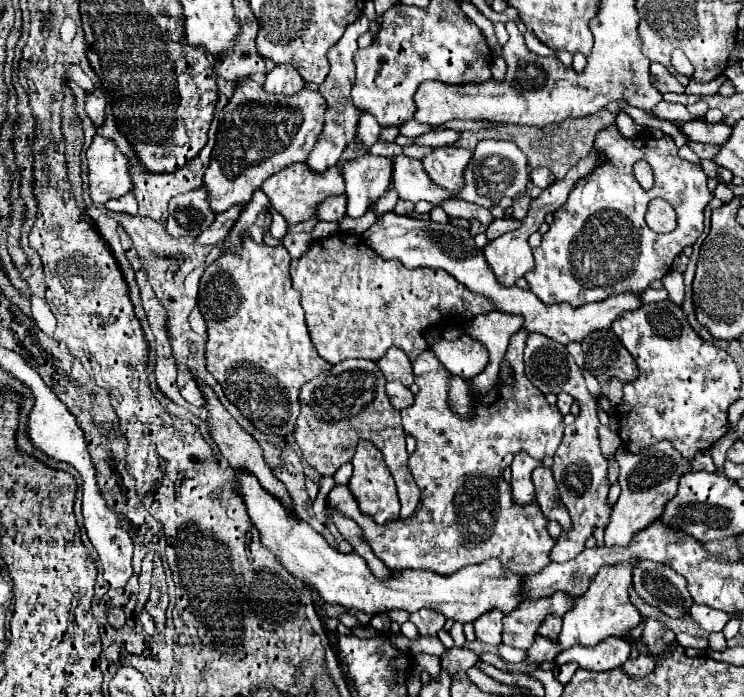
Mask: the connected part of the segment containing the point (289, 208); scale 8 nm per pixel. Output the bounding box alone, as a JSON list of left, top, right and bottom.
[262,163,344,223]

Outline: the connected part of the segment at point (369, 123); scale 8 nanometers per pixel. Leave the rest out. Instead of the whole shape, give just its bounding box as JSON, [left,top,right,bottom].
[352,113,382,149]

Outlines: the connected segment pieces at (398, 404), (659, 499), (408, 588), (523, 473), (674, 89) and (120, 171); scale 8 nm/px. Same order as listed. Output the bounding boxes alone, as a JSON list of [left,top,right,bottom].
[[386,383,414,411],[604,441,690,547],[234,471,524,623],[512,453,542,505],[650,63,684,93],[86,135,132,205]]

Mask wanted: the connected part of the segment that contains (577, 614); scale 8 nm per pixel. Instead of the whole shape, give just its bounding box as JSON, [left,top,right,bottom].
[524,563,640,665]

